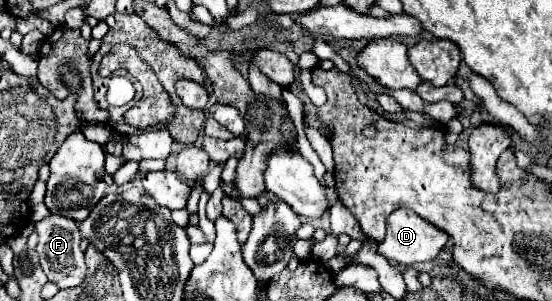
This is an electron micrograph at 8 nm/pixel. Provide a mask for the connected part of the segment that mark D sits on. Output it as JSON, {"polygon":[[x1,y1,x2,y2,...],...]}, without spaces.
{"polygon":[[400,208,400,210,390,214,390,218,386,222,386,238,378,244,378,252,390,262,414,264,414,262,434,260,438,256,438,252,444,248,446,242,448,242,448,234,446,232,442,232,434,224,426,222,424,218,420,218,416,212]]}

